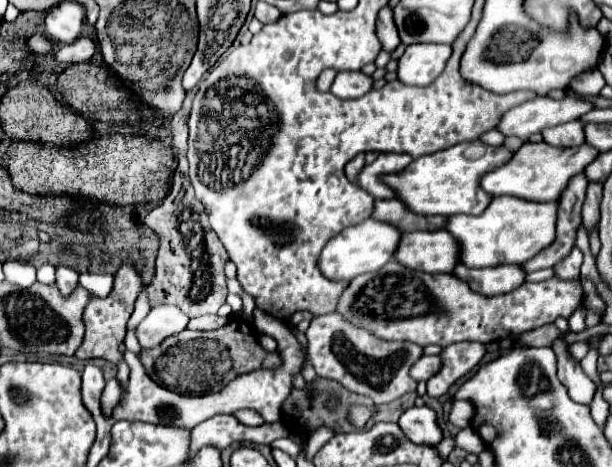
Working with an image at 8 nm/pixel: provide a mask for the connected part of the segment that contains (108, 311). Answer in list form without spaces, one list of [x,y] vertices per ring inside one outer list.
[[[122,266],[118,272],[116,272],[116,280],[114,280],[114,288],[110,292],[108,298],[92,298],[90,304],[86,306],[84,310],[84,322],[86,322],[86,336],[84,336],[84,342],[80,344],[80,348],[76,350],[76,358],[104,358],[112,364],[118,366],[118,380],[122,386],[128,384],[128,364],[126,360],[120,360],[118,362],[118,346],[124,342],[124,336],[126,336],[126,324],[128,324],[128,318],[134,310],[134,300],[138,298],[142,290],[142,278],[138,276],[138,272],[132,268],[132,266]]]

